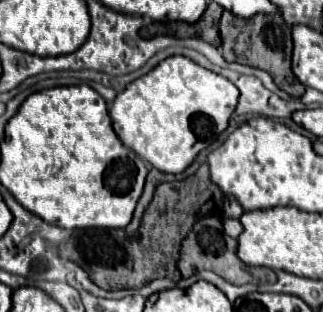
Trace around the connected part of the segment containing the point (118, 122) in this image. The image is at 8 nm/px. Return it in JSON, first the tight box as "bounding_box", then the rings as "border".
{"bounding_box":[110,55,238,175],"border":[[[174,55],[116,95],[110,109],[112,127],[138,157],[164,173],[176,175],[228,127],[238,95],[238,87],[226,77],[200,67],[188,57]]]}

